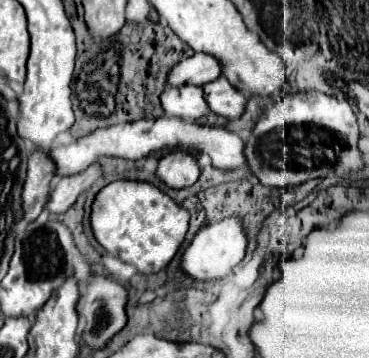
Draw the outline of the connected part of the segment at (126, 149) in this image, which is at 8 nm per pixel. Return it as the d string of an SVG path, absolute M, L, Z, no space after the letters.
M162 117L162 119L140 119L134 123L122 123L114 125L108 129L98 129L86 137L82 137L78 143L68 145L68 147L56 147L50 151L52 159L56 161L58 175L72 175L84 171L88 165L96 163L100 155L114 155L114 157L124 157L124 159L140 159L146 157L154 151L160 151L164 147L182 147L188 151L202 151L212 157L212 165L218 169L240 169L246 165L246 155L244 155L244 145L242 137L238 137L232 131L226 131L224 127L208 127L208 125L198 125L198 123L184 123L178 117Z

